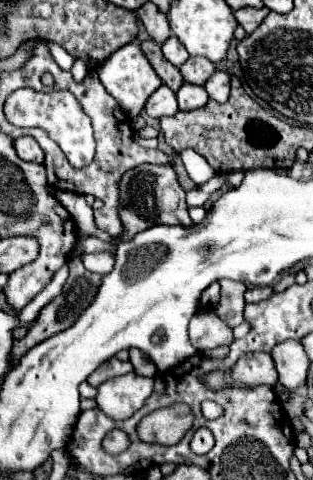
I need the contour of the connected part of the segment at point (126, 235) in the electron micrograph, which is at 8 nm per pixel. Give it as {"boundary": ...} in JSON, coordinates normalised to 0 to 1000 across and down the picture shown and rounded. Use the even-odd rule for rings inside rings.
{"boundary":[[[454,342],[422,354],[409,354],[383,375],[383,425],[377,425],[377,450],[396,467],[390,492],[364,496],[351,508],[371,513],[377,504],[415,500],[435,483],[454,483],[466,475],[486,475],[498,467],[575,467],[575,471],[613,471],[620,463],[601,450],[601,438],[556,442],[556,433],[601,433],[588,396],[569,383],[562,358],[550,346],[505,346],[505,342]]]}

